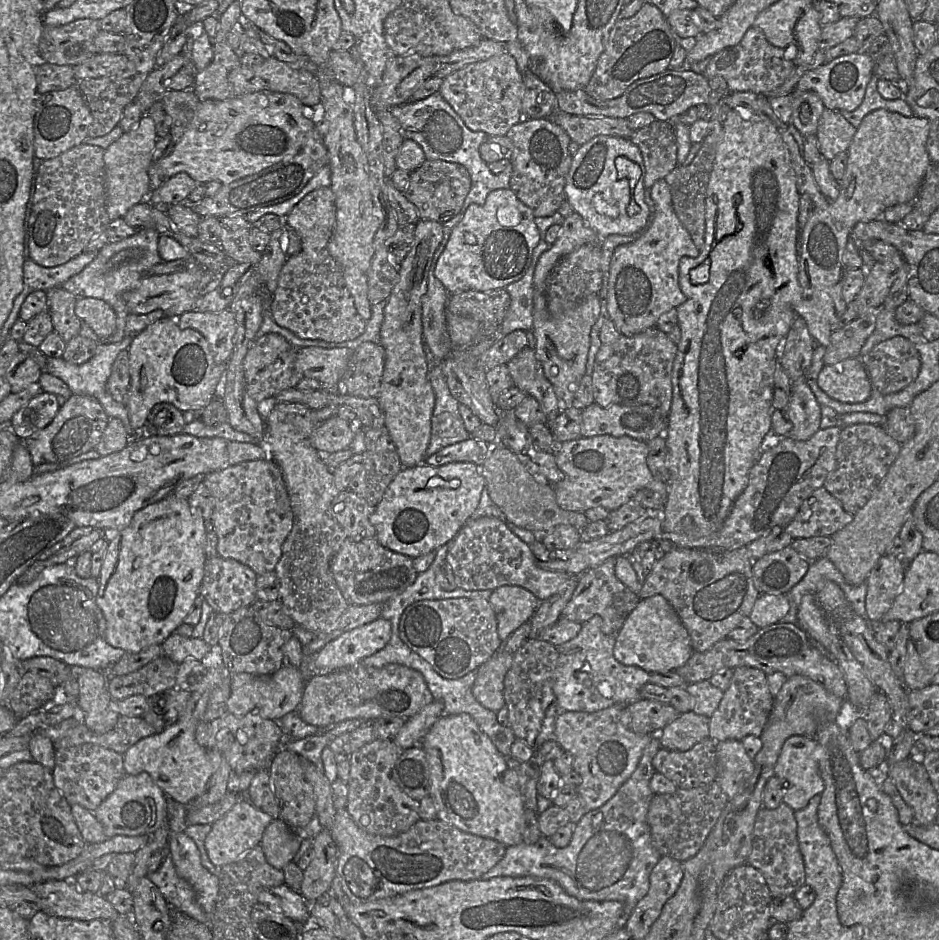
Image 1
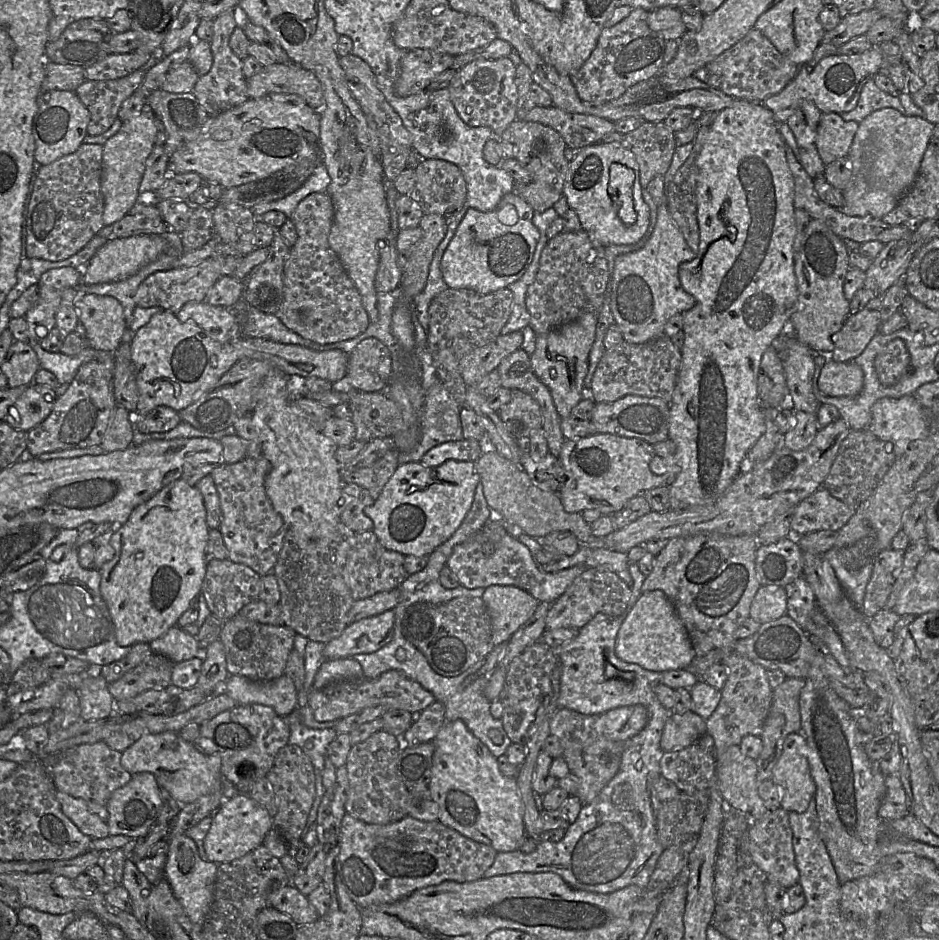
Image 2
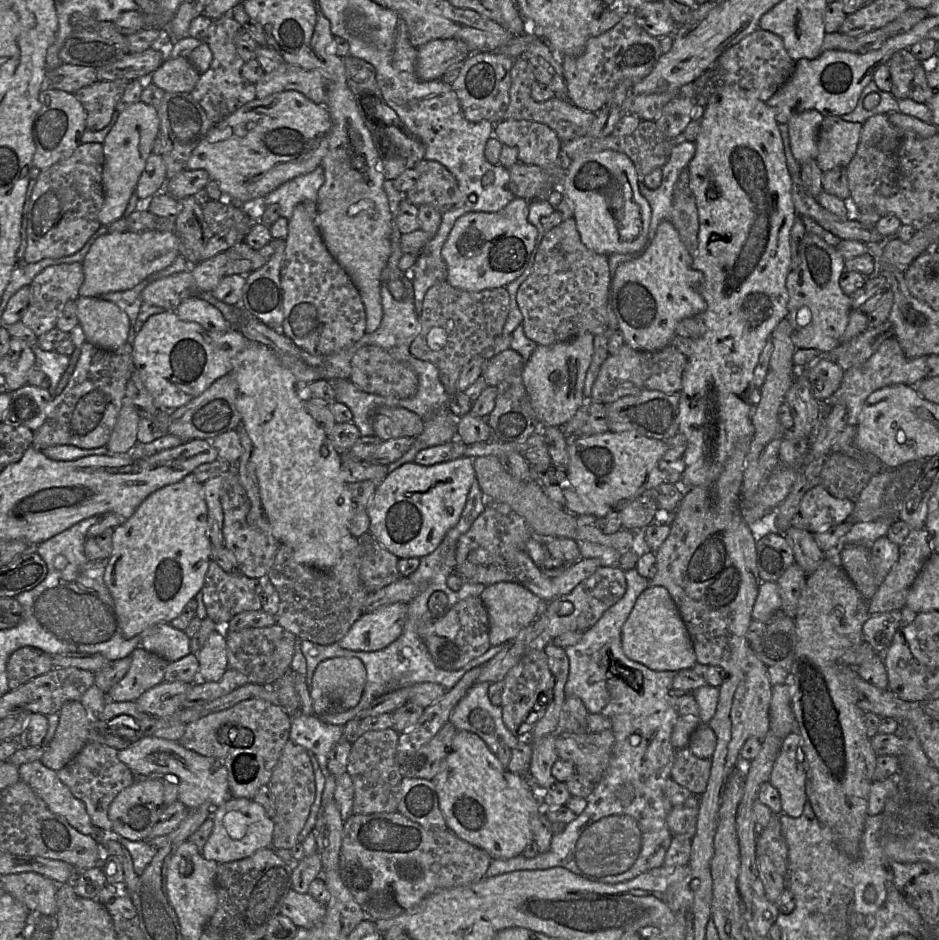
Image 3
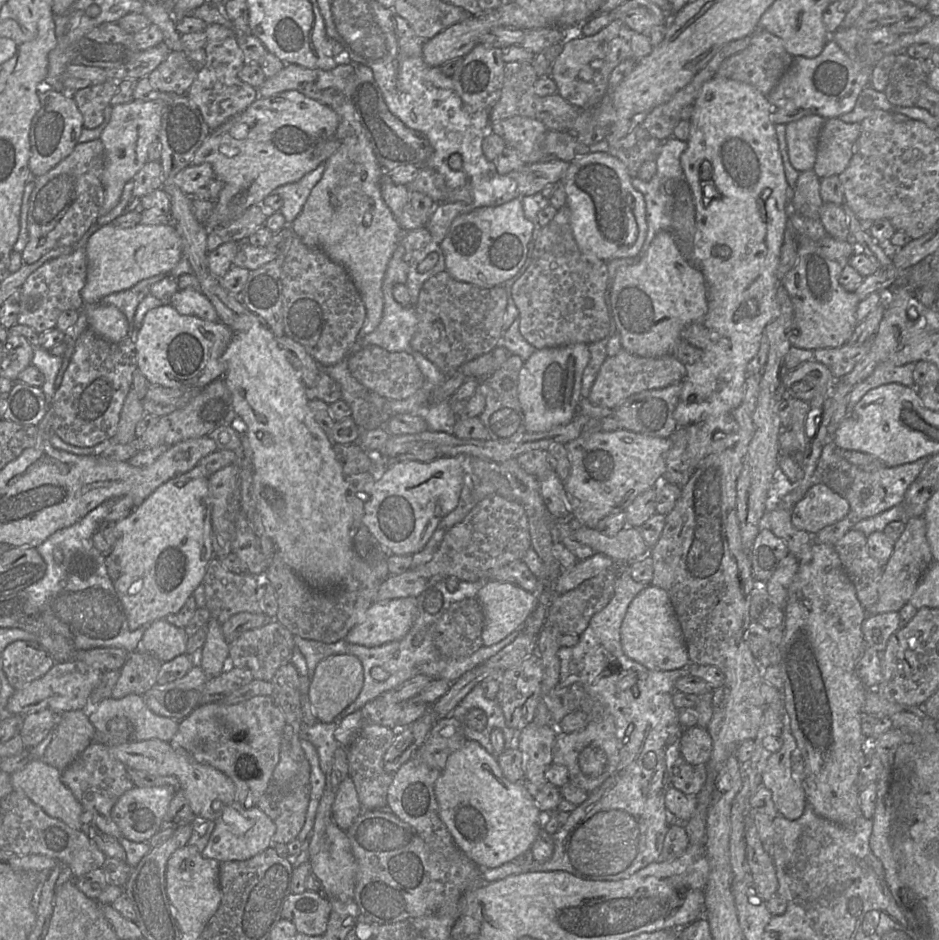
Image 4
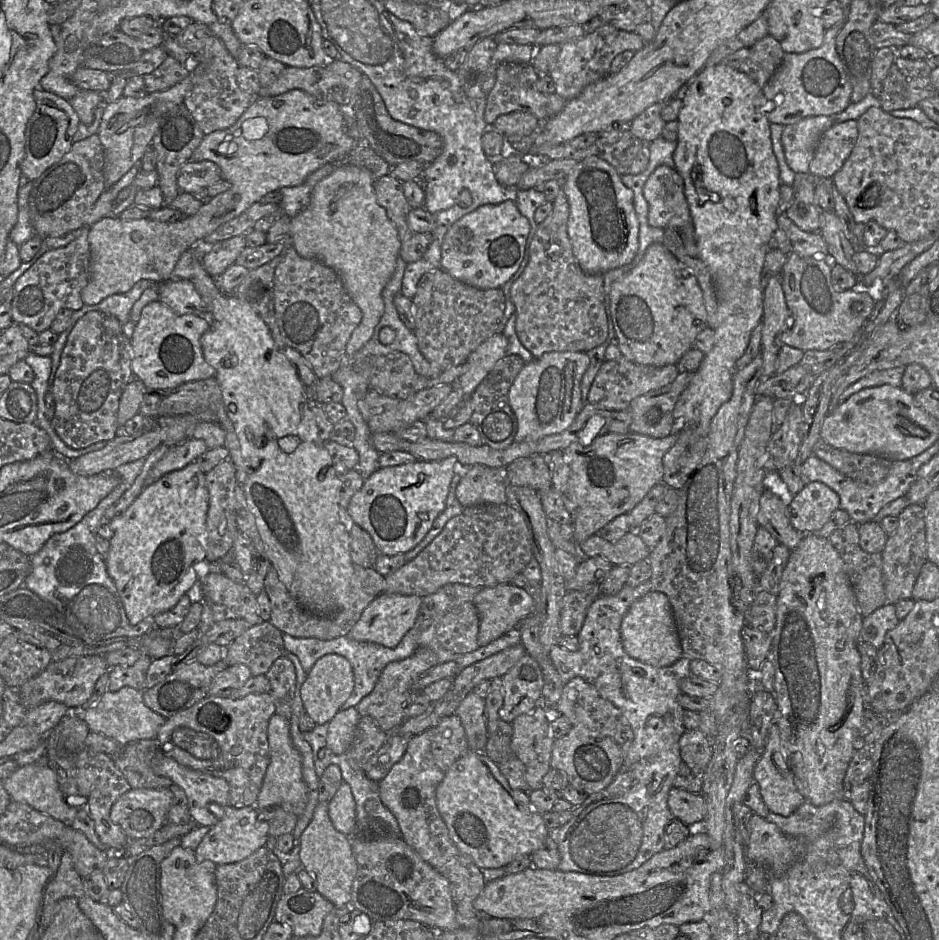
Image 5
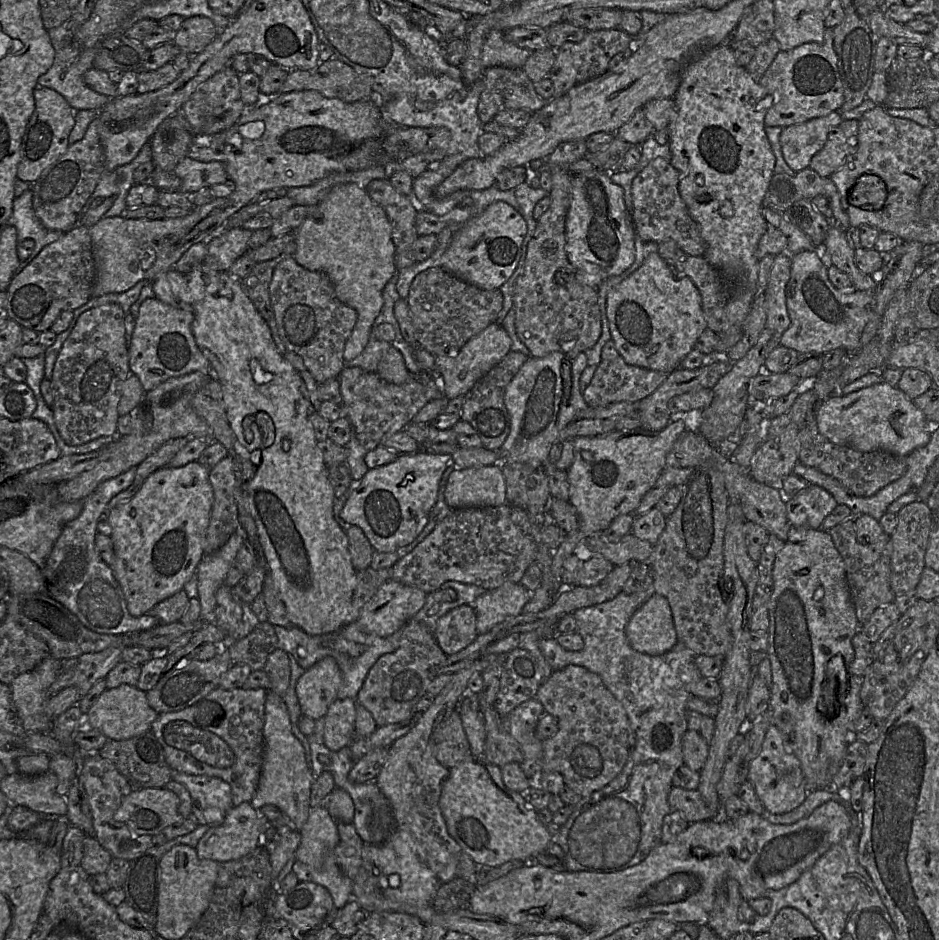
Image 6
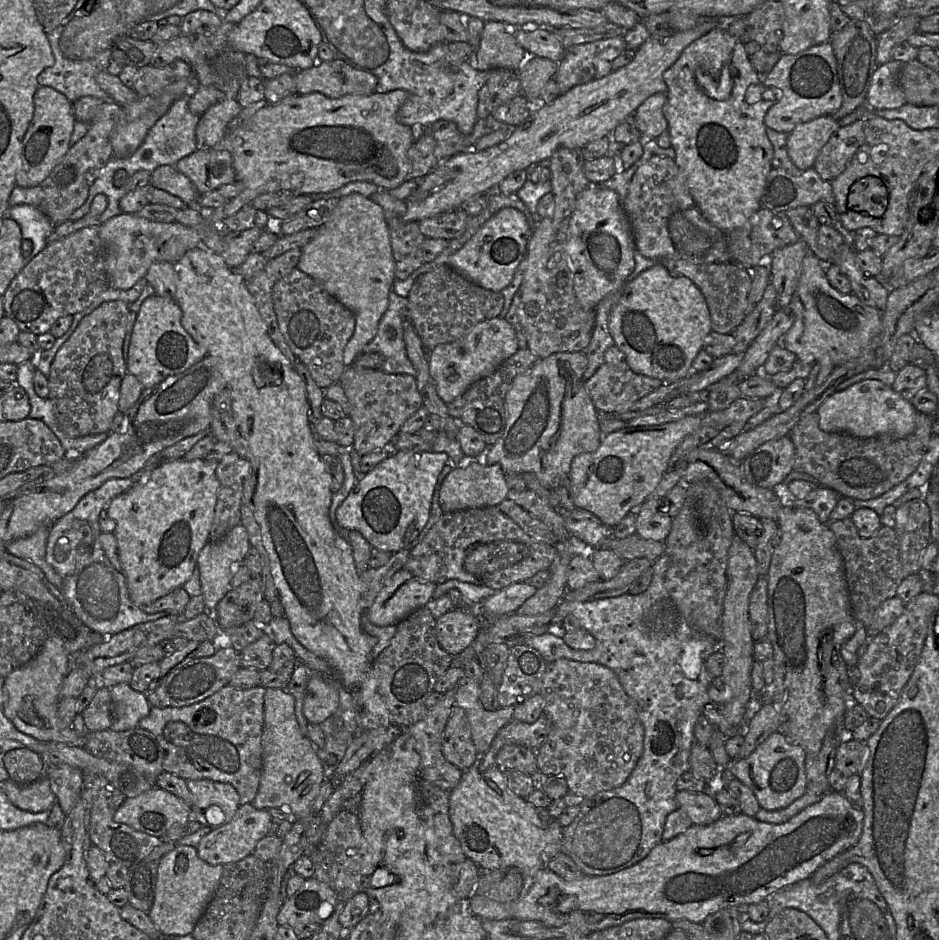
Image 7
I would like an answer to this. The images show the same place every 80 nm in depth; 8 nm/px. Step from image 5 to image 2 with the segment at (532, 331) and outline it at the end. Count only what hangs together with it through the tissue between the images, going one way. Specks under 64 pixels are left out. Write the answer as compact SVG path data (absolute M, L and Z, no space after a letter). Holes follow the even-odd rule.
M584 230L562 231L548 239L535 279L527 290L525 304L530 316L529 327L537 336L572 322L585 312L598 314L607 283L605 247L593 241Z

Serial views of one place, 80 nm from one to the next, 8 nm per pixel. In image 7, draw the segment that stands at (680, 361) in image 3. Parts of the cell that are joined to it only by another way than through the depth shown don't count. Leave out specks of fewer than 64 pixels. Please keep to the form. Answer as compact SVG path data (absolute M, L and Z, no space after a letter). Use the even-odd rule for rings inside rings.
M625 361L618 365L604 363L585 383L585 390L599 413L615 414L625 411L633 403L652 393L662 381L633 372Z

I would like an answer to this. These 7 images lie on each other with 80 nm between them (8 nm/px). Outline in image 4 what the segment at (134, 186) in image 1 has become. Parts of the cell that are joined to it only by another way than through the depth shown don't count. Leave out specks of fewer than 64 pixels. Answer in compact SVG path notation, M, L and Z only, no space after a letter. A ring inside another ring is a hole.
M133 99L128 103L111 105L106 108L103 122L105 127L100 135L105 151L102 175L104 201L101 216L109 213L118 205L126 183L133 180L134 176L148 162L148 148L151 143L158 140L162 111L163 102L161 100Z

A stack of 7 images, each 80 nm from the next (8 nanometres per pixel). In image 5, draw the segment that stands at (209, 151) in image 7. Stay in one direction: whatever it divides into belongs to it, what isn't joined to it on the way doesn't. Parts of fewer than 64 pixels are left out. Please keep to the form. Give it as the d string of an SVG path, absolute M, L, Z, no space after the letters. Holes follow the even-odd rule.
M189 160L180 168L177 175L177 184L181 192L190 194L208 188L220 180L222 174L219 166L208 160Z

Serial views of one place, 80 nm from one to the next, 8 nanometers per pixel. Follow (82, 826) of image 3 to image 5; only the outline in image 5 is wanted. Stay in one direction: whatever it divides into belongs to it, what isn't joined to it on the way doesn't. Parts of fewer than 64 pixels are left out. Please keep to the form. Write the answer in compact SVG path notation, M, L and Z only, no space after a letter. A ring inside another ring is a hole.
M35 762L19 767L3 783L12 801L27 804L68 826L78 813L77 806L67 803L55 771L46 764Z

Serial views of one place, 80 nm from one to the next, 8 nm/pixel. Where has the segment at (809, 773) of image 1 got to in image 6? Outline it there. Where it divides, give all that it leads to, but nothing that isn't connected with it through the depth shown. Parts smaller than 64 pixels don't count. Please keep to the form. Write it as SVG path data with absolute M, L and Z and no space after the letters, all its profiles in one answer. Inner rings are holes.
M771 724L761 750L748 769L747 782L751 783L764 809L773 814L785 814L797 808L808 794L807 785L798 758L786 751L782 736Z

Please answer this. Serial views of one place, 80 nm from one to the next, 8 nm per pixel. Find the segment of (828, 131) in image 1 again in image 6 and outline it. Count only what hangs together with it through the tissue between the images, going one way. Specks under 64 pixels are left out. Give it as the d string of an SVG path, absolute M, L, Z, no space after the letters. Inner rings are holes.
M843 120L832 128L824 147L814 155L809 168L822 178L830 178L840 169L846 158L857 151L857 146L850 145L848 139L858 137L858 120Z

